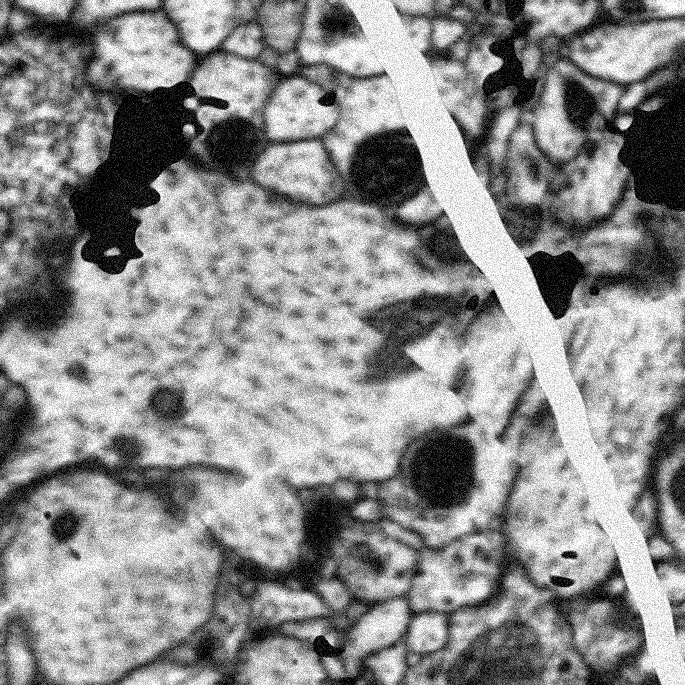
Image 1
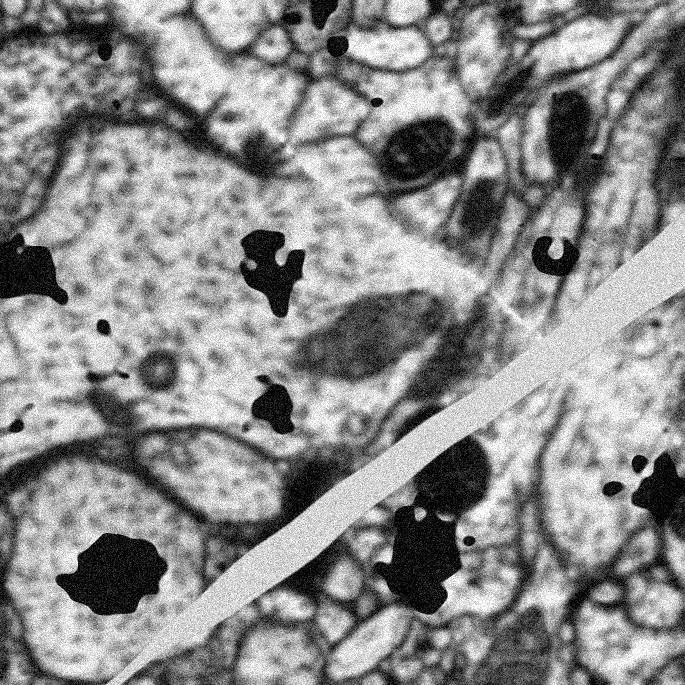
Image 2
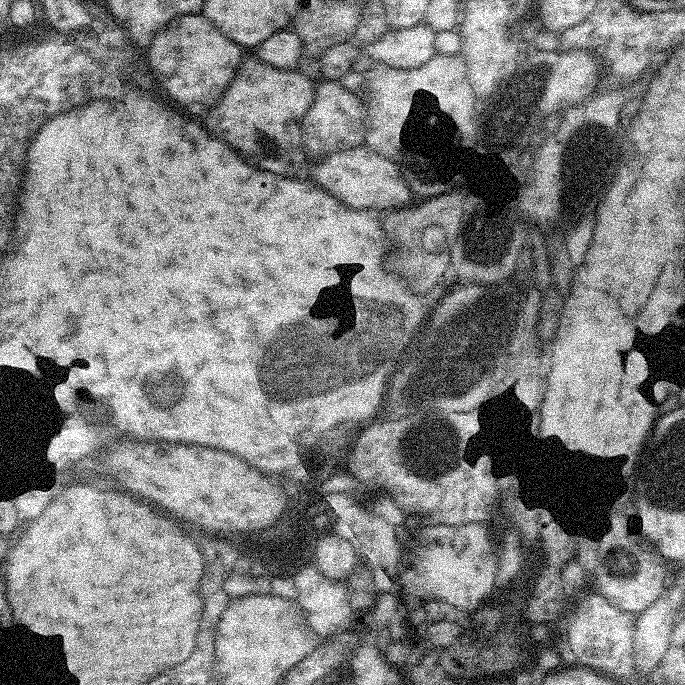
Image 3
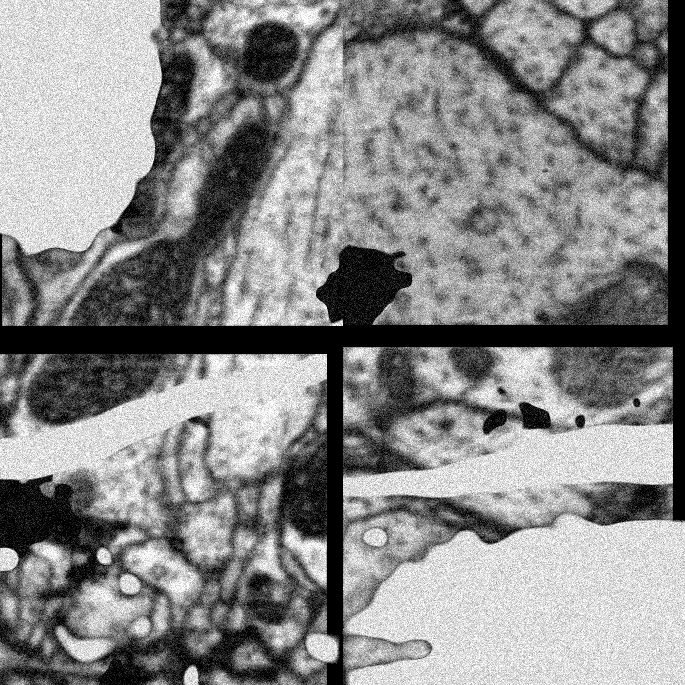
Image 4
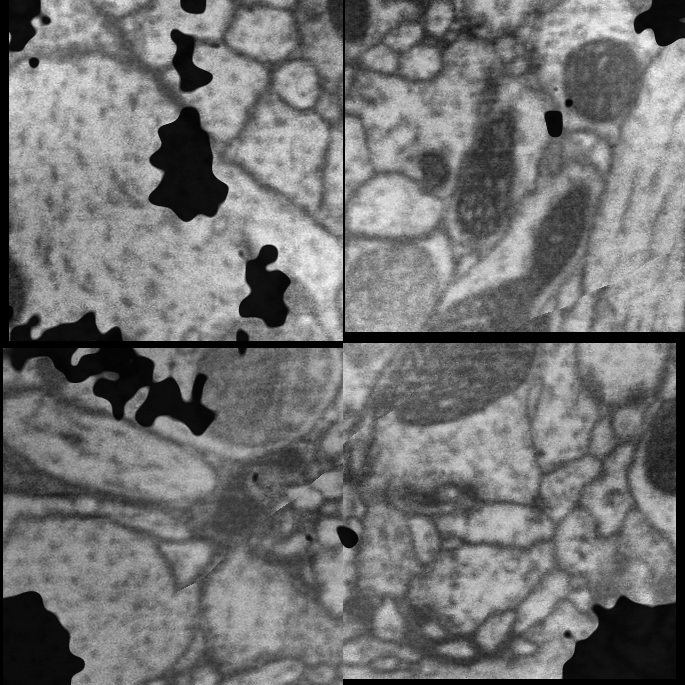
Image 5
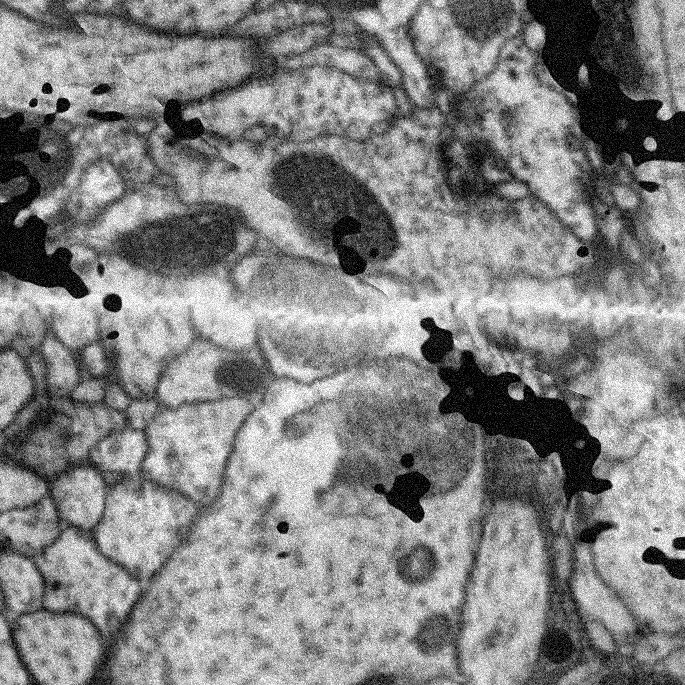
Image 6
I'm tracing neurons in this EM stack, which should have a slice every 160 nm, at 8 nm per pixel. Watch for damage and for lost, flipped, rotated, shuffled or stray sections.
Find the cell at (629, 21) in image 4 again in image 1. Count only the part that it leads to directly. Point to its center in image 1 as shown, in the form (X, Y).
(247, 41)

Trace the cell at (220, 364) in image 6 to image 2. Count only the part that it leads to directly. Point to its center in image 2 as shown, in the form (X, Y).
(328, 111)

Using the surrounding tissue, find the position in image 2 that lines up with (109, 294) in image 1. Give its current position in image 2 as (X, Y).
(110, 268)

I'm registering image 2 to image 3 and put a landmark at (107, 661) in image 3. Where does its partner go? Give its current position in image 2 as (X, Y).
(105, 652)

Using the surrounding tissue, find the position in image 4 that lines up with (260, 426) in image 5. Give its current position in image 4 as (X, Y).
(592, 395)

